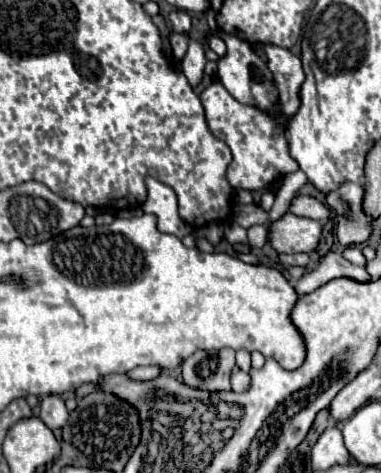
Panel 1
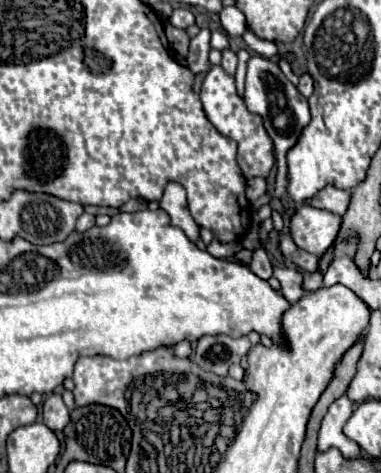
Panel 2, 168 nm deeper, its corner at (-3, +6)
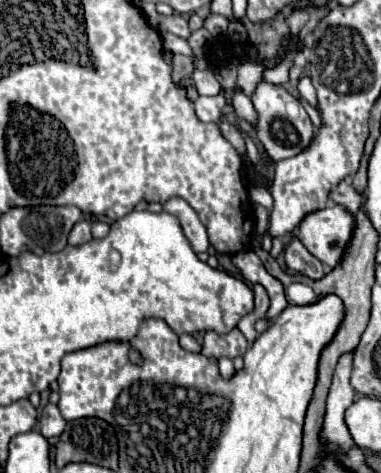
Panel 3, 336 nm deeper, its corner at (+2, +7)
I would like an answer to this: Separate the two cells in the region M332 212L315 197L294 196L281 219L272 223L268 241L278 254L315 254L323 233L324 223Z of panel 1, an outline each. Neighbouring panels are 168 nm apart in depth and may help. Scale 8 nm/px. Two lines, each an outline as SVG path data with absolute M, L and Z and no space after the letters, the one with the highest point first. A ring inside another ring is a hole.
M294 196L288 212L301 217L316 219L322 223L326 223L332 216L332 212L326 203L310 196Z
M285 213L276 223L272 223L269 230L268 241L272 249L278 254L315 254L319 240L323 233L324 223L309 219L308 217L297 216L294 213Z

